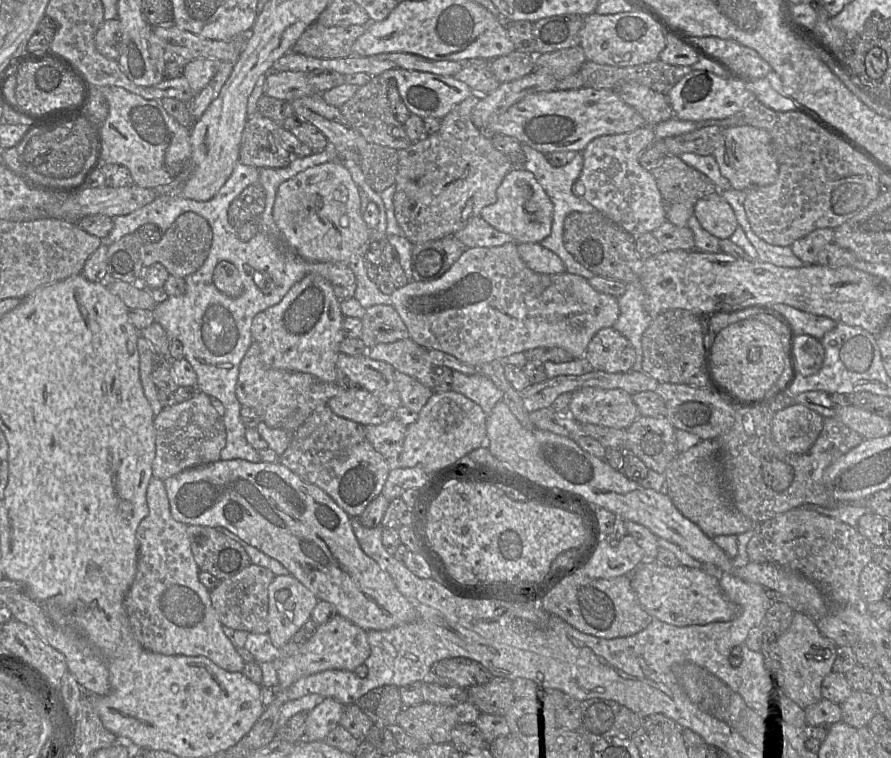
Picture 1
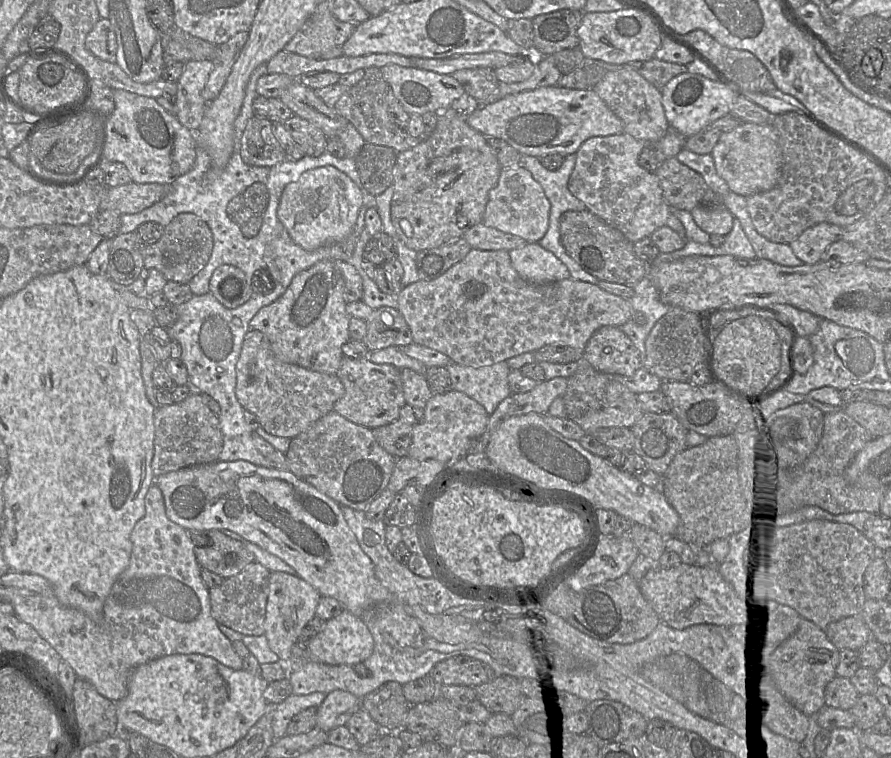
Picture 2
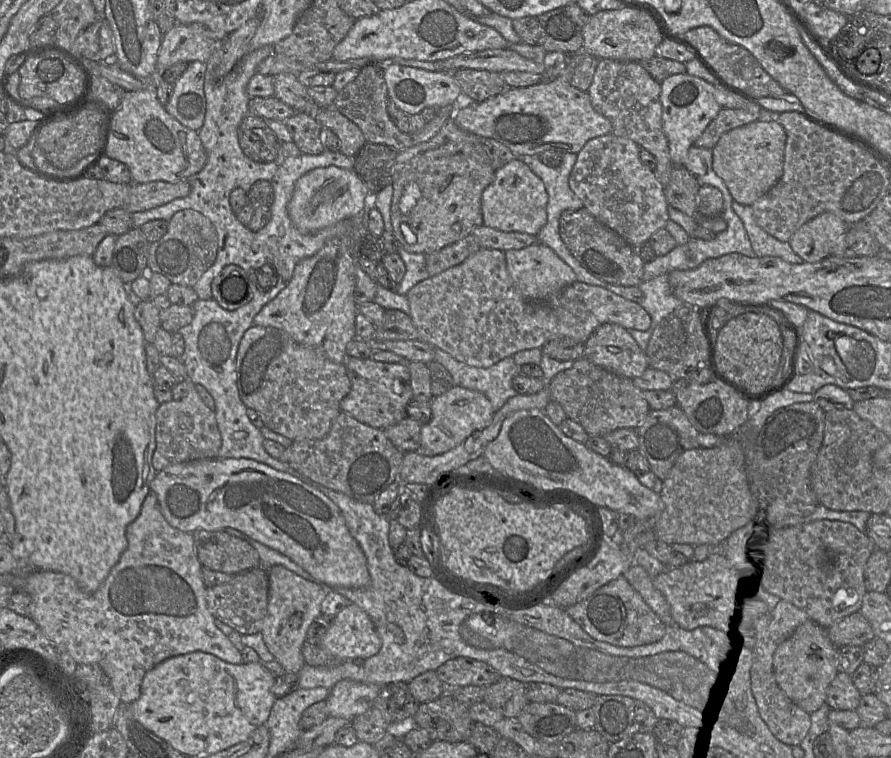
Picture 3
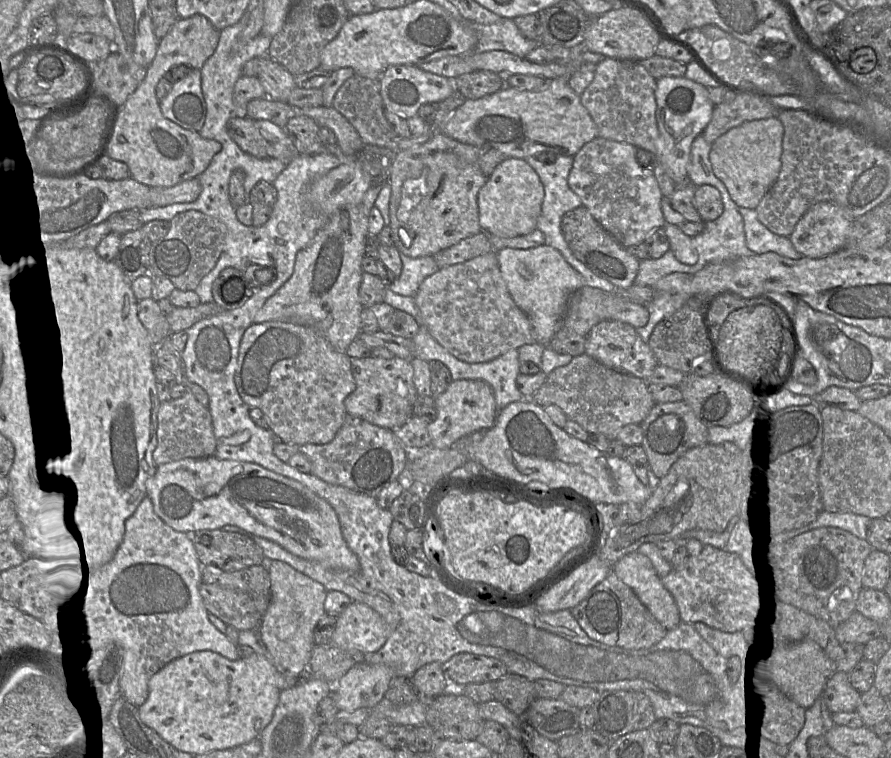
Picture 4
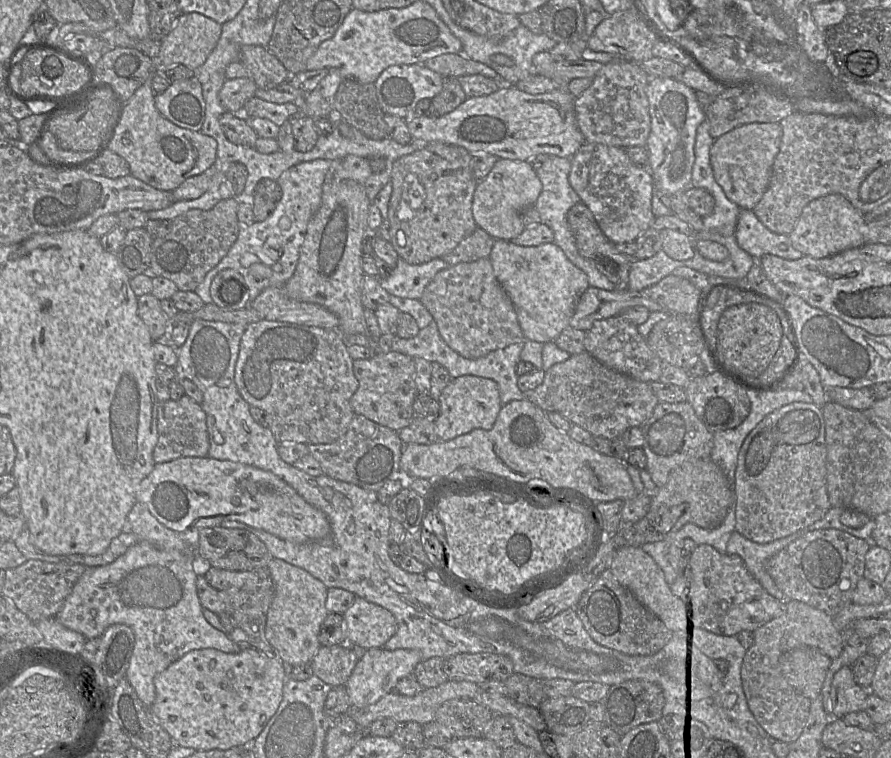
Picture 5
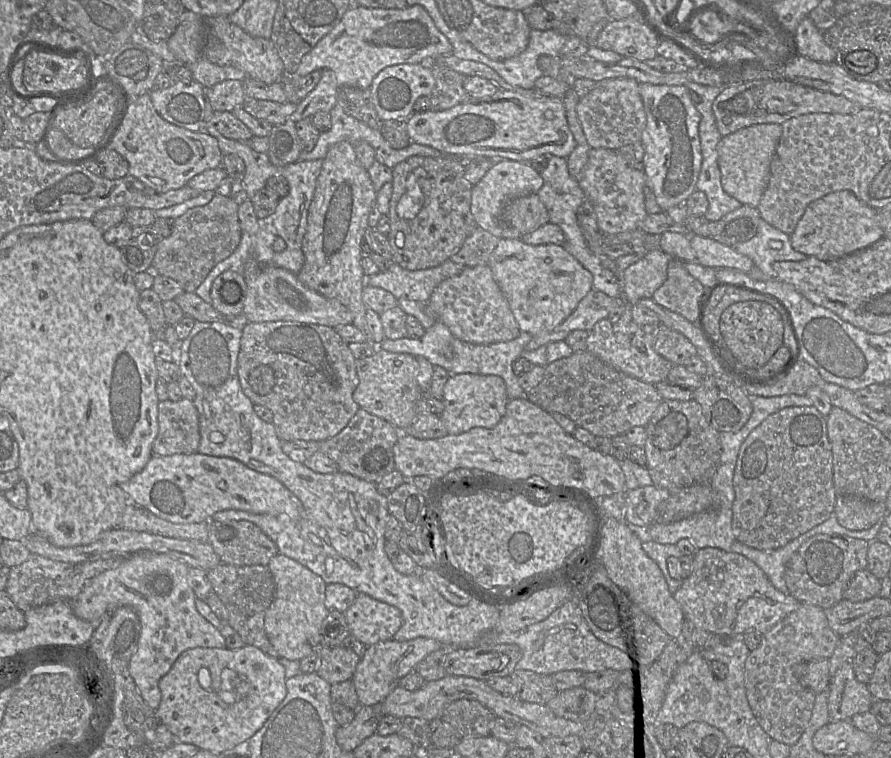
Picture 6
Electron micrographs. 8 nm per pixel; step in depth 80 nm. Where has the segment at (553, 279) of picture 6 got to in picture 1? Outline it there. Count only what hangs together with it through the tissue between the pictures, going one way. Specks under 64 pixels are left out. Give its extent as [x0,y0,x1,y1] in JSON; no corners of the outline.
[517,243,566,274]

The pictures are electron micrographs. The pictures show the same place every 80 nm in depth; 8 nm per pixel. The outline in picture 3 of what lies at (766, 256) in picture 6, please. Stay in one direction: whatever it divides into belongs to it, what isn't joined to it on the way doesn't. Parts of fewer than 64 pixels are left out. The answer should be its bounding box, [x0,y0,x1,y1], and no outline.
[732,201,804,264]

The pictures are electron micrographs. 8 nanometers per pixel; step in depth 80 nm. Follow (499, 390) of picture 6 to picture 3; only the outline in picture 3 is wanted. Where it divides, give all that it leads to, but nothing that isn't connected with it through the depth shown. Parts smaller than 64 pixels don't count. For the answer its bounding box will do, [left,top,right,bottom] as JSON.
[417,385,495,456]

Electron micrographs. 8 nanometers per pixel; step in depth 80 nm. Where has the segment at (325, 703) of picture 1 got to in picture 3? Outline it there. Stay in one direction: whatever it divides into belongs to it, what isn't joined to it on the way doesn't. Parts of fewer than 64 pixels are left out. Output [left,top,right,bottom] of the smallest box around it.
[326,679,380,720]

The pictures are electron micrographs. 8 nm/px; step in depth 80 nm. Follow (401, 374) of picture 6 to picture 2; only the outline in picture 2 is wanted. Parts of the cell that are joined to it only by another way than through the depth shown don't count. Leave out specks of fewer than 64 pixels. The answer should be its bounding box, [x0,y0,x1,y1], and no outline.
[334,356,406,429]

